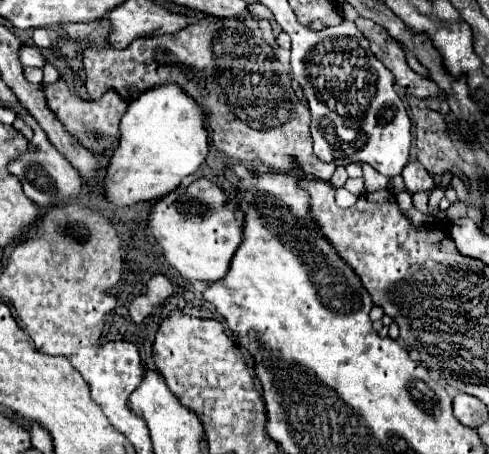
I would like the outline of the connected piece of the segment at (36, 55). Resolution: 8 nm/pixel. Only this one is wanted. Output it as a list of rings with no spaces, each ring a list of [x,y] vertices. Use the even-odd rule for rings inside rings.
[[[22,43],[18,55],[20,55],[22,67],[40,67],[40,69],[42,69],[44,63],[46,63],[42,51],[40,51],[36,45],[26,45],[26,43]]]

